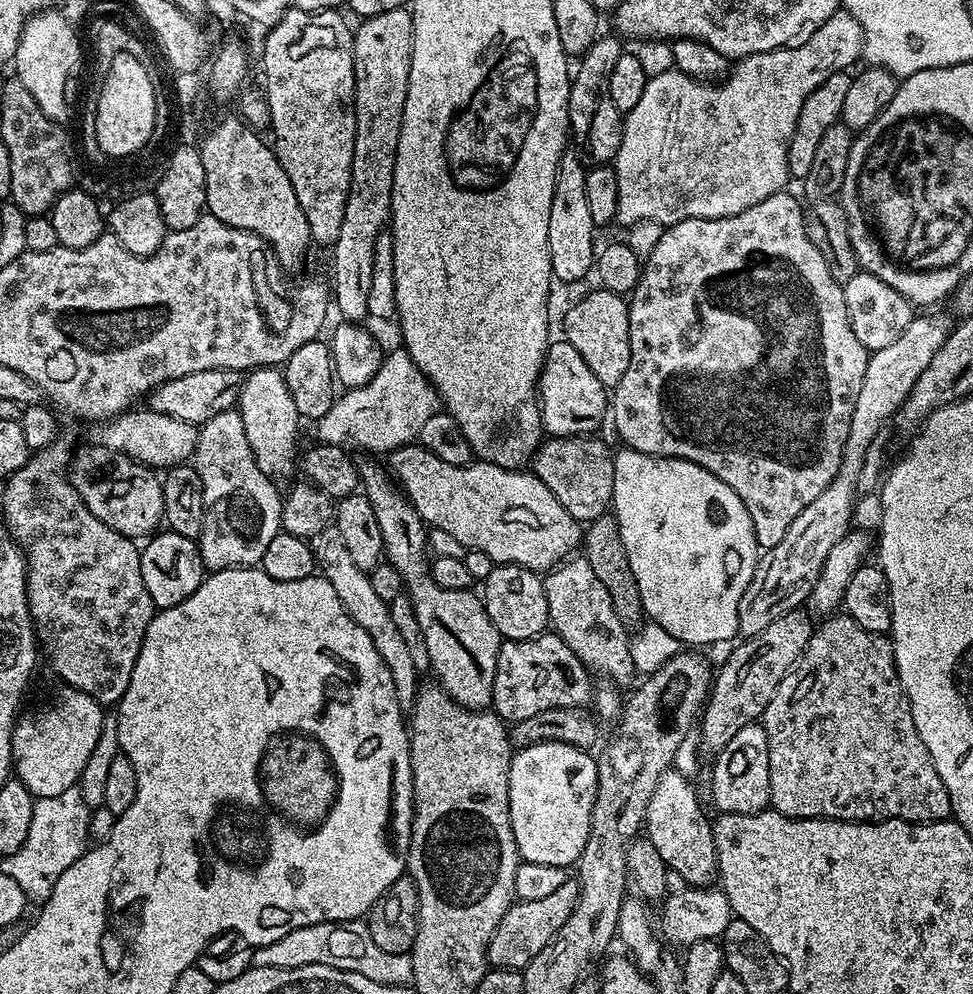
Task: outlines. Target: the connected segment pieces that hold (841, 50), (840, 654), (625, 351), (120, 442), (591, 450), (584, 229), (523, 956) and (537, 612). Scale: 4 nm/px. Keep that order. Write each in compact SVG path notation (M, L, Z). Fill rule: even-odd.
M841 10L795 46L744 57L723 82L691 80L675 70L649 75L638 106L623 117L624 133L614 161L618 174L616 220L624 224L653 220L659 226L667 226L690 218L726 218L742 214L742 210L770 198L770 194L785 191L784 183L790 180L790 142L806 98L830 74L851 69L851 64L861 59L863 50L858 22Z
M847 614L831 615L824 625L813 631L808 648L802 654L796 667L790 669L786 678L782 678L782 686L770 698L770 706L766 706L762 723L766 730L766 742L770 754L770 804L775 811L795 820L851 820L853 822L875 822L877 820L909 820L911 824L926 824L934 820L947 820L952 816L952 803L948 797L942 778L938 778L938 770L934 766L934 758L930 758L930 750L926 750L926 742L918 734L918 726L914 726L914 714L910 710L908 695L904 692L902 682L896 669L896 655L892 649L891 639L887 635L862 630L858 622Z
M595 290L596 292L588 292L568 313L564 316L564 332L563 339L570 342L570 346L574 346L574 350L578 350L578 354L582 354L582 359L586 361L586 366L590 366L590 370L594 370L594 374L598 374L598 382L602 382L605 388L611 390L615 388L618 382L622 382L622 374L626 374L626 370L630 367L630 318L628 317L628 300L619 292L605 292L603 290Z
M151 410L136 411L122 412L101 423L99 447L121 452L131 460L137 460L139 464L157 470L177 468L178 465L187 464L195 457L198 442L197 425L187 424L178 418L170 418L170 414L158 414Z
M591 435L587 436L553 436L545 439L540 445L539 451L534 457L534 474L542 482L546 482L546 487L550 489L550 494L554 494L554 498L558 498L558 502L562 502L562 506L566 506L566 510L570 510L570 514L575 520L581 522L591 522L597 520L599 516L605 515L612 507L612 495L614 494L614 452L608 449L600 440L592 440Z
M565 151L554 182L554 202L550 202L550 254L552 274L557 281L572 284L594 268L598 251L595 244L598 225L590 218L590 202L586 199L586 168L575 151Z
M569 878L547 898L538 898L538 902L526 902L525 900L513 902L510 910L502 914L502 922L498 922L494 930L494 938L490 938L489 965L492 968L515 968L517 970L525 968L530 958L534 958L534 954L538 954L538 950L542 950L542 946L546 946L550 938L558 934L558 930L562 930L562 925L566 923L566 918L570 918L579 897L579 879Z
M516 564L494 566L482 581L482 603L490 622L504 640L529 640L549 627L544 581L537 573Z

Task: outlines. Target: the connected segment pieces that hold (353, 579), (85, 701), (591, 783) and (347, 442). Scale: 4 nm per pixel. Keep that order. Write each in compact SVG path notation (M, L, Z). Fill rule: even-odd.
M335 526L324 528L317 536L311 537L312 553L316 555L316 567L319 575L334 586L342 606L346 606L346 614L370 634L370 642L374 642L374 648L378 654L382 654L382 662L386 662L386 670L390 670L390 678L394 678L394 690L400 703L401 709L411 710L416 705L416 694L422 687L421 673L416 671L414 666L414 654L406 646L397 623L394 622L394 614L390 614L388 601L378 598L374 586L370 586L370 578L367 572L358 570L358 566L352 560L349 552L346 551L346 541Z
M64 686L61 689L49 708L40 708L37 712L25 711L14 726L14 776L22 781L34 798L53 798L64 790L77 787L90 753L98 743L98 734L102 734L106 712L99 702L77 688Z
M542 742L532 744L528 748L519 749L512 757L510 774L508 775L508 797L510 798L510 826L514 830L514 842L520 851L521 861L542 862L542 866L558 866L567 869L568 864L575 865L579 861L582 850L586 846L586 838L590 838L590 822L594 814L594 798L596 797L596 783L598 782L597 757L591 751L576 748L573 744L562 742Z
M403 350L389 351L384 357L382 366L366 386L349 388L341 391L330 410L318 421L320 428L319 439L325 444L336 444L345 450L352 448L365 448L368 452L385 452L391 454L398 448L407 448L419 437L426 418L438 411L438 397L430 381L424 379L422 370L410 358L410 354Z

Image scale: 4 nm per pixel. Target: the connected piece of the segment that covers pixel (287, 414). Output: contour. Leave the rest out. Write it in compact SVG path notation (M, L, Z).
M279 367L254 368L243 377L238 389L238 411L246 430L246 442L250 442L250 450L261 470L276 482L298 472L296 435L300 432L302 417L294 410L294 398L290 398L290 389Z

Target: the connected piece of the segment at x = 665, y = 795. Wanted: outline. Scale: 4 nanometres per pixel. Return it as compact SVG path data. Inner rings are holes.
M669 770L662 774L658 786L654 786L654 794L650 794L642 828L646 839L654 842L654 850L662 854L662 862L666 862L670 870L678 870L678 874L682 874L691 887L706 888L718 876L713 821L710 816L708 820L699 798L685 778L683 771Z

